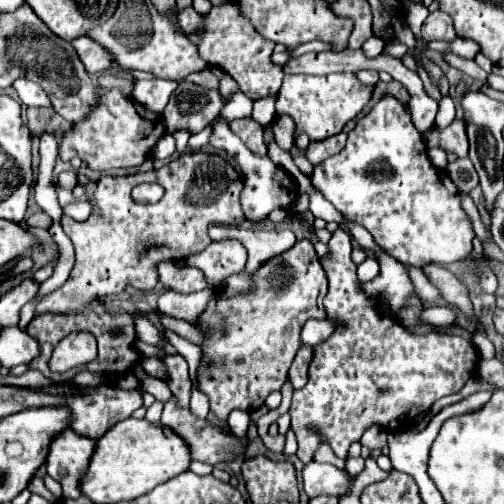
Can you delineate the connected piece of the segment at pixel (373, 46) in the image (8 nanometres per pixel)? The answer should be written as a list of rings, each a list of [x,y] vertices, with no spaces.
[[[371,37],[371,39],[367,39],[365,43],[363,43],[363,53],[367,55],[367,57],[377,57],[381,51],[383,51],[383,45],[385,45],[385,41],[381,39],[381,37]]]

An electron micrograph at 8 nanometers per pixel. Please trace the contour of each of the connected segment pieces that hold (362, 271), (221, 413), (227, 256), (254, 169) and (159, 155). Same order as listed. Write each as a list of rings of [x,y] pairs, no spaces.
[[[367,257],[367,261],[357,267],[359,281],[369,281],[369,279],[377,277],[377,273],[379,273],[379,265],[377,265],[377,261],[373,257]]]
[[[303,239],[297,241],[293,249],[285,251],[285,255],[267,261],[255,273],[253,293],[233,297],[233,299],[221,299],[217,295],[211,297],[205,317],[201,317],[201,321],[197,323],[199,327],[205,329],[209,337],[203,343],[203,359],[199,363],[199,387],[203,393],[209,395],[211,411],[221,421],[225,421],[233,409],[241,409],[247,413],[259,409],[271,391],[281,389],[281,385],[287,379],[287,371],[293,363],[293,357],[301,347],[301,329],[305,321],[327,317],[323,307],[325,295],[327,295],[327,275],[321,267],[313,243],[309,239]]]
[[[223,239],[211,243],[207,249],[187,259],[189,267],[197,267],[205,273],[209,291],[213,293],[225,277],[241,273],[241,269],[245,269],[245,263],[247,263],[247,249],[235,239]]]
[[[225,121],[215,123],[215,131],[211,135],[209,141],[213,147],[227,151],[231,157],[235,157],[235,161],[241,165],[241,171],[245,175],[245,183],[243,183],[243,193],[241,193],[241,207],[245,213],[245,219],[249,221],[263,221],[273,209],[291,209],[295,203],[295,183],[291,179],[291,189],[287,185],[283,185],[285,181],[285,171],[281,167],[277,167],[269,157],[259,157],[255,153],[251,153],[237,135],[231,133],[229,125]]]
[[[165,135],[153,149],[155,159],[169,159],[175,153],[175,139],[171,135]]]

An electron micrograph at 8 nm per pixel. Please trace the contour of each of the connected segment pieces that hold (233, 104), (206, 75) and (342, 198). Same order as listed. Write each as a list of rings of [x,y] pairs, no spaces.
[[[237,91],[231,101],[223,107],[223,119],[227,121],[233,121],[233,119],[239,119],[239,117],[249,117],[253,111],[253,101],[243,95],[241,91]]]
[[[208,67],[200,72],[189,75],[185,80],[196,85],[201,85],[206,89],[219,89],[219,80]]]
[[[383,97],[369,115],[357,121],[349,133],[345,149],[337,157],[329,157],[323,165],[317,165],[311,183],[331,201],[347,219],[369,229],[377,245],[397,257],[405,265],[423,267],[427,263],[455,263],[465,259],[473,249],[473,227],[467,213],[461,207],[461,193],[449,179],[447,171],[437,169],[429,157],[421,133],[411,121],[411,113],[405,105]]]

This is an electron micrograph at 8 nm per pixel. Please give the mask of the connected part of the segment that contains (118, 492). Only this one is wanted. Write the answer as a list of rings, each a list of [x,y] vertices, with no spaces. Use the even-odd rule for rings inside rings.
[[[129,417],[111,427],[109,433],[97,441],[93,461],[89,463],[89,475],[85,475],[85,481],[81,481],[81,491],[85,497],[93,499],[93,503],[133,501],[187,471],[189,463],[189,445],[171,427]]]

